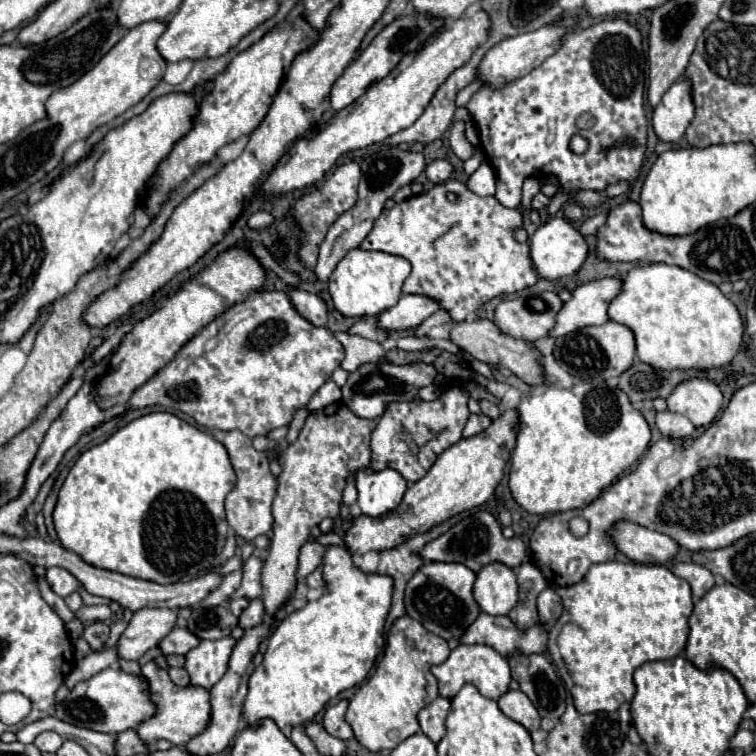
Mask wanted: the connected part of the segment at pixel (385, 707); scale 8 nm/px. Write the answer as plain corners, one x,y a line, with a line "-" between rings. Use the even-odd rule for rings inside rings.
403,615
395,621
391,631
387,633
387,647
381,663
377,665
375,673
359,687
345,715
363,747
367,747
369,751
393,749
403,739
419,733
419,709
435,701
439,695
437,679
429,671
429,667
433,663
443,663
449,653
451,649
445,639
433,635
409,615

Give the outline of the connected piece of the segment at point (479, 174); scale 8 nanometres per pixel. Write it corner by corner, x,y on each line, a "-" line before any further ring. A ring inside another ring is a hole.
488,162
483,163
467,181
469,189
477,195
492,196
495,195
497,179
495,171
491,169

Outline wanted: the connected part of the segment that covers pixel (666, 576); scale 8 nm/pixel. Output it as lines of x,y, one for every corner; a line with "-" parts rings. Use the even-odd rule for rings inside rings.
605,561
593,565
579,583
569,587
553,587
553,591
563,599
563,613
549,631
547,649
559,667
559,675
571,691
579,713
619,709
621,703
631,701
635,695
633,671
639,665
677,657
685,649
689,635
687,619
693,609
691,587
685,579
673,575
673,571
665,565

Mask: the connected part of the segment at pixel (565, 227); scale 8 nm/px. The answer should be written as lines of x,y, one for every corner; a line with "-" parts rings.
553,217
545,225
541,225
531,237
531,259
533,265
543,279
559,279
565,275
573,275
587,259
589,245
579,229
567,217

